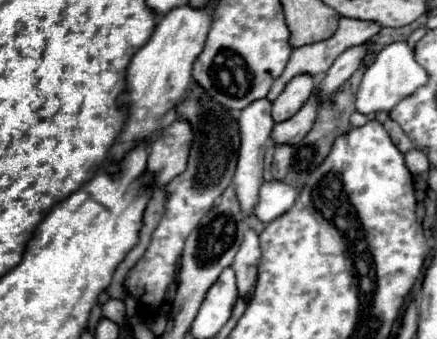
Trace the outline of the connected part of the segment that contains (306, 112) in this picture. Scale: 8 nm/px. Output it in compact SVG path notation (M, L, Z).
M313 92L313 96L303 104L303 108L295 116L275 124L273 140L277 144L297 144L297 142L301 142L305 138L305 134L311 130L315 116L317 116L317 110L319 110L319 94Z

